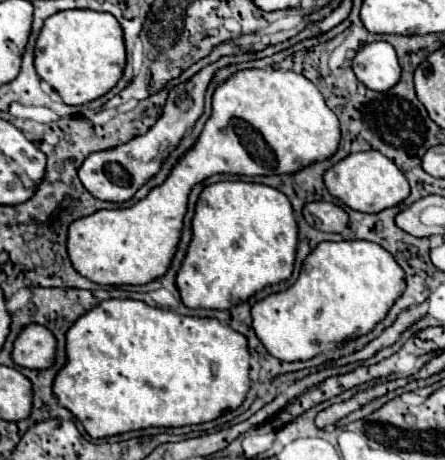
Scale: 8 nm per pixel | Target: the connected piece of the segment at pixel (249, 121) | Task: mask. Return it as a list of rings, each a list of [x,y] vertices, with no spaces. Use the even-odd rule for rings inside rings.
[[[246,68],[234,72],[224,80],[212,96],[212,114],[204,124],[202,134],[196,144],[178,158],[170,176],[156,188],[152,188],[146,198],[130,208],[98,210],[90,216],[78,218],[68,228],[68,256],[72,266],[88,280],[102,286],[116,284],[146,284],[162,276],[174,256],[176,244],[180,240],[182,218],[186,214],[186,202],[190,188],[212,174],[242,174],[242,176],[272,176],[272,174],[292,174],[314,160],[330,158],[340,140],[338,118],[326,106],[318,88],[302,74],[292,70],[276,68]]]

